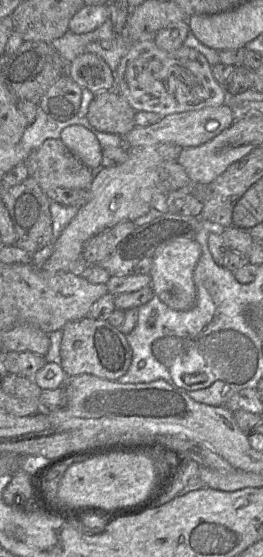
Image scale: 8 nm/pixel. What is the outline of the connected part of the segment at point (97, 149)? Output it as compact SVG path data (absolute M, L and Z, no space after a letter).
M71 125L61 132L60 140L86 166L102 167L102 146L97 137L81 125Z

